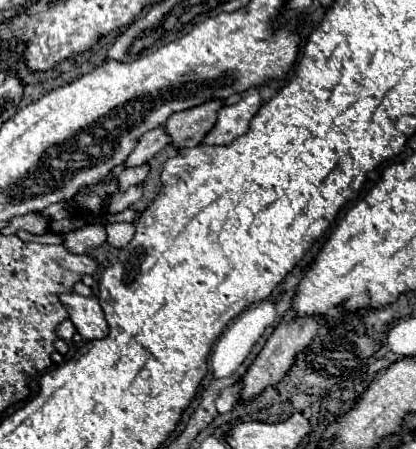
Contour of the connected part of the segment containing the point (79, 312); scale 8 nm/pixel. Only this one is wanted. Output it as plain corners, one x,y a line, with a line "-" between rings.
63,293
63,295
59,295
59,301
67,309
71,323
77,327
77,331
81,333
83,339
87,339
87,341
103,339
109,333
101,305
95,297

